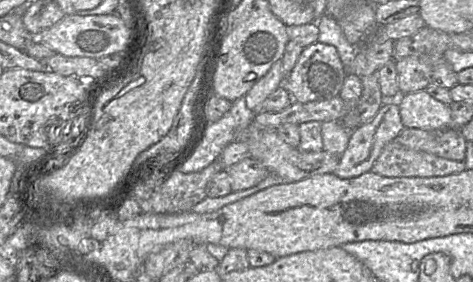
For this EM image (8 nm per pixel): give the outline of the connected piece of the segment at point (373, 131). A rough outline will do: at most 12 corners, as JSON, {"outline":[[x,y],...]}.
{"outline":[[382,104],[351,131],[333,173],[371,171],[404,128],[399,106]]}

